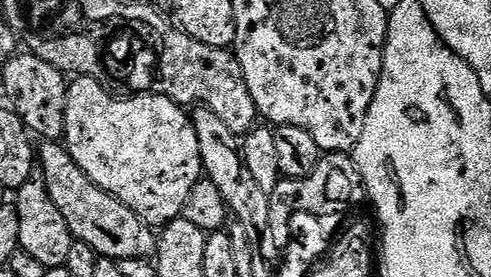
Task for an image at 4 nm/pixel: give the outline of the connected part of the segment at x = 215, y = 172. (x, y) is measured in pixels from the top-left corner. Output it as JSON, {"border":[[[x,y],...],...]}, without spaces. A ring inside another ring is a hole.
{"border":[[[197,106],[192,109],[191,117],[195,133],[198,134],[199,154],[204,168],[204,175],[218,187],[232,219],[242,224],[246,230],[247,240],[257,246],[263,242],[264,235],[271,230],[270,195],[259,188],[251,171],[244,162],[242,141],[231,130],[227,130],[226,123],[209,108]]]}

